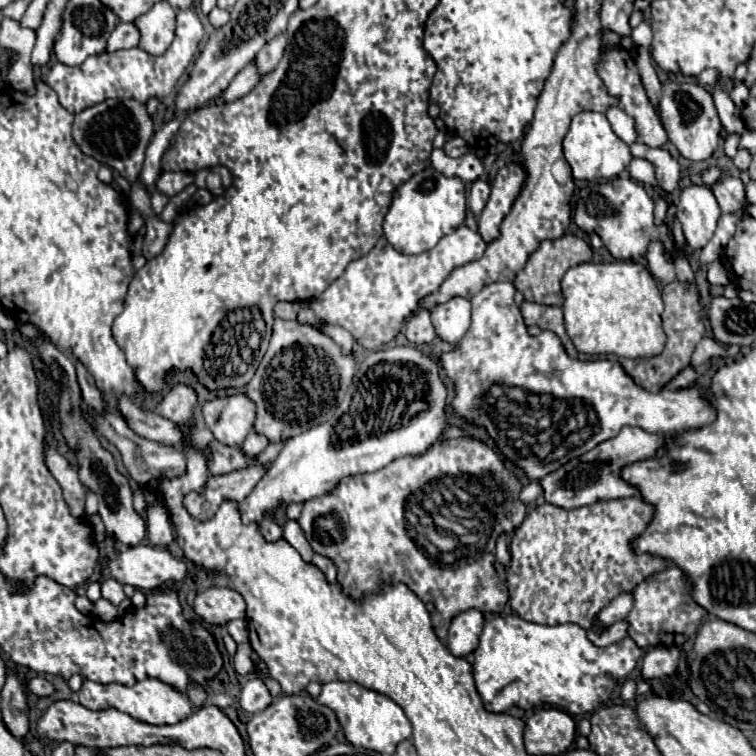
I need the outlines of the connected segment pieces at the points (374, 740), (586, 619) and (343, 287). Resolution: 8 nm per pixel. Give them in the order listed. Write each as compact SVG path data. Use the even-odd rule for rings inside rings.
M332 681L332 683L322 685L322 693L320 693L318 701L336 713L346 739L356 747L378 751L382 755L394 755L398 743L412 737L412 725L410 725L408 717L392 699L388 699L376 691L364 689L362 685L358 685L354 681L352 683Z
M640 497L628 499L614 499L614 501L598 501L594 505L562 511L560 507L542 503L528 509L524 523L516 529L512 543L510 543L510 565L506 569L506 585L510 591L510 605L518 617L530 623L540 625L560 625L560 623L578 623L586 629L588 639L598 645L606 647L618 643L628 635L629 625L625 620L617 621L604 635L596 635L592 631L594 615L598 615L614 597L620 593L632 591L642 579L650 577L652 573L664 571L668 563L664 559L652 555L636 555L630 547L630 541L638 537L652 519L652 507L644 503Z
M466 225L442 237L434 249L420 255L404 255L396 251L386 241L386 237L382 237L368 255L352 261L344 275L312 301L312 309L320 321L348 329L358 345L366 349L378 349L402 331L405 318L420 301L420 293L432 293L432 283L440 283L444 279L444 271L452 267L452 255L484 249L486 243L478 231L470 231Z

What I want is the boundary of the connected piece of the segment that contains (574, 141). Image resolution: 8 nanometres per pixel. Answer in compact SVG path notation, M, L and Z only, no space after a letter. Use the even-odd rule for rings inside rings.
M594 111L578 113L570 123L570 129L564 137L562 147L564 147L564 157L572 167L572 175L578 181L612 179L620 175L632 161L628 145L612 131L604 113L594 113Z

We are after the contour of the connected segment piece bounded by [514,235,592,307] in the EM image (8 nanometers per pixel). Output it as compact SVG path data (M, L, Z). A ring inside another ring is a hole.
M564 235L562 239L554 241L542 241L540 247L528 257L526 267L516 275L514 287L524 295L524 301L528 303L540 303L540 305L562 305L562 293L560 293L560 277L572 267L580 265L584 261L592 259L592 249L590 245L574 235ZM562 263L564 267L562 267Z

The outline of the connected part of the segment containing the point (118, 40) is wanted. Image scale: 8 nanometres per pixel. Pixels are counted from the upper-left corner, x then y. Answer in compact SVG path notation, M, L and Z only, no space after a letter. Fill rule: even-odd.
M118 23L106 41L106 53L114 53L118 49L132 49L138 45L138 41L140 35L134 23Z

